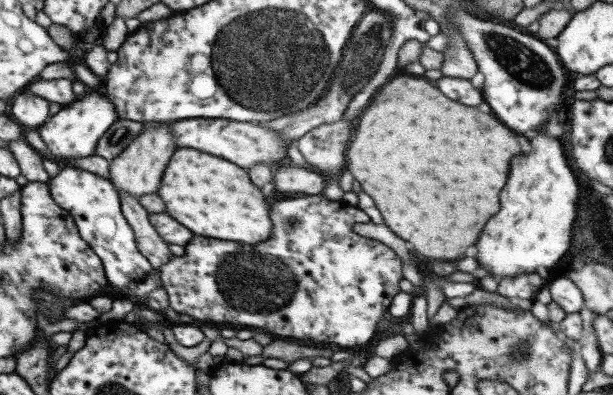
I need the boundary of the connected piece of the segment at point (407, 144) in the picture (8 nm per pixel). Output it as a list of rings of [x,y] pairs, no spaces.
[[[392,77],[386,85],[380,87],[380,91],[372,97],[370,105],[366,107],[366,111],[362,113],[362,117],[356,123],[352,141],[348,143],[346,149],[346,169],[352,173],[352,177],[360,183],[362,191],[366,195],[370,195],[384,219],[384,225],[396,233],[400,239],[410,241],[414,245],[414,251],[418,251],[424,257],[432,257],[432,259],[444,260],[456,259],[460,257],[466,247],[476,243],[476,237],[480,233],[480,229],[484,227],[484,223],[492,217],[492,213],[498,211],[498,191],[502,189],[504,181],[506,181],[506,173],[508,173],[508,161],[512,155],[520,153],[520,145],[516,143],[514,135],[510,129],[506,129],[502,123],[498,123],[492,115],[488,113],[480,113],[474,107],[466,107],[466,105],[458,105],[450,99],[446,99],[436,87],[432,87],[430,83],[423,81],[418,77]]]

